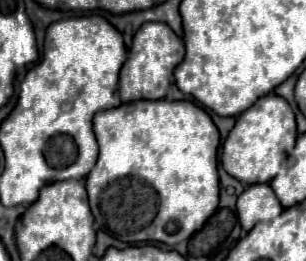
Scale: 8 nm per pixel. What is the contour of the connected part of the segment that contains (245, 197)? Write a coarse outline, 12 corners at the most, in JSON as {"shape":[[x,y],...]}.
{"shape":[[249,185],[237,199],[239,223],[249,231],[283,211],[273,189]]}

